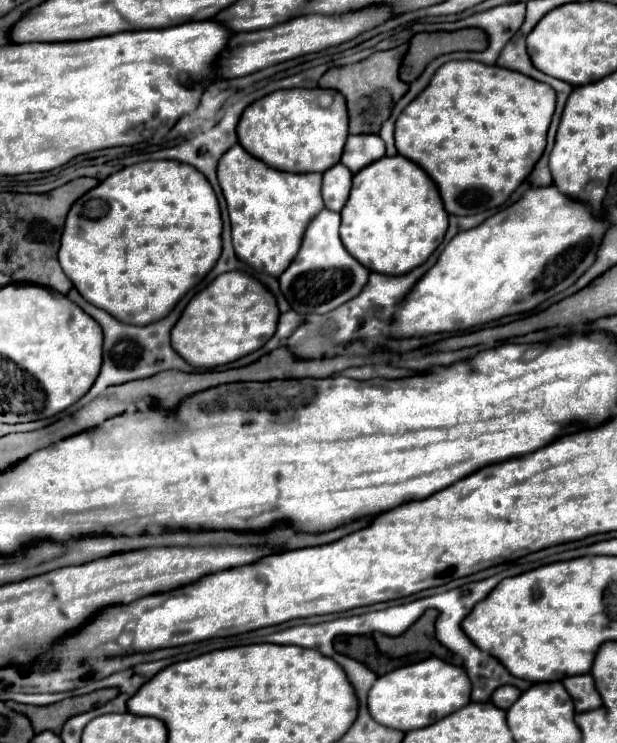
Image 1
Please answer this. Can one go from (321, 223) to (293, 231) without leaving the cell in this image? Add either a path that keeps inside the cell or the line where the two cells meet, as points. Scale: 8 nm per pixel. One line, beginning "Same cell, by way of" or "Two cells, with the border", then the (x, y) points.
Two cells, with the border (279, 278), (285, 273), (289, 263), (292, 263), (294, 256), (296, 256), (297, 251), (300, 249), (305, 227), (325, 207)

